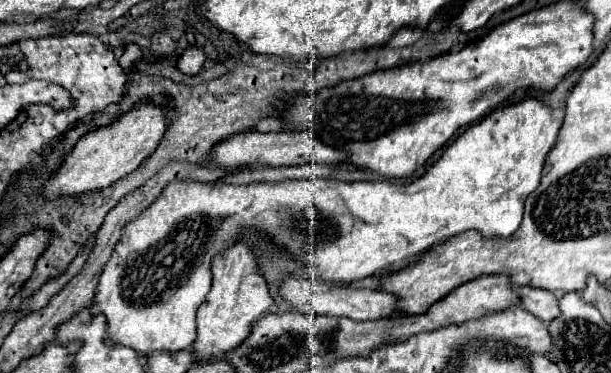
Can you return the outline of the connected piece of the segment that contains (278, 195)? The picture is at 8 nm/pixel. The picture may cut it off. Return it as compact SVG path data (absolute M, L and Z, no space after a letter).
M527 97L519 103L507 105L507 107L499 107L495 111L491 111L487 117L483 117L477 125L471 125L463 135L459 135L441 155L439 161L435 161L423 177L401 185L401 183L387 183L387 181L375 181L375 183L343 183L343 181L335 181L335 179L297 179L297 181L283 181L283 183L253 183L253 185L241 185L241 187L233 187L233 185L225 185L225 187L213 187L209 183L199 183L199 181L173 181L169 183L161 197L149 205L135 221L131 221L125 229L123 229L123 237L117 243L111 259L107 261L101 279L99 279L99 287L97 287L97 295L93 299L93 309L97 309L97 313L103 313L107 317L107 331L109 331L109 339L113 343L121 343L127 345L135 351L139 351L141 355L151 353L151 351L181 351L187 349L197 331L195 331L195 315L197 309L201 307L201 303L205 301L205 295L209 293L209 285L211 285L211 271L209 271L209 263L211 259L221 251L227 249L229 245L233 245L237 241L237 231L241 229L261 229L267 235L273 237L273 243L283 245L291 255L295 255L297 259L303 259L309 267L307 267L307 275L315 277L315 279L323 279L323 281L357 281L357 279L365 279L369 275L379 273L383 267L389 267L391 263L401 261L407 255L415 255L421 253L425 249L429 249L431 245L435 245L441 239L449 239L457 233L469 231L469 229L477 229L481 231L485 237L509 237L517 231L521 217L523 217L523 203L529 197L529 193L533 193L539 185L541 179L541 171L545 165L545 159L549 155L549 151L553 149L553 145L557 143L557 133L561 129L561 121L557 121L553 117L553 109L549 105L545 105L541 99L535 97Z

